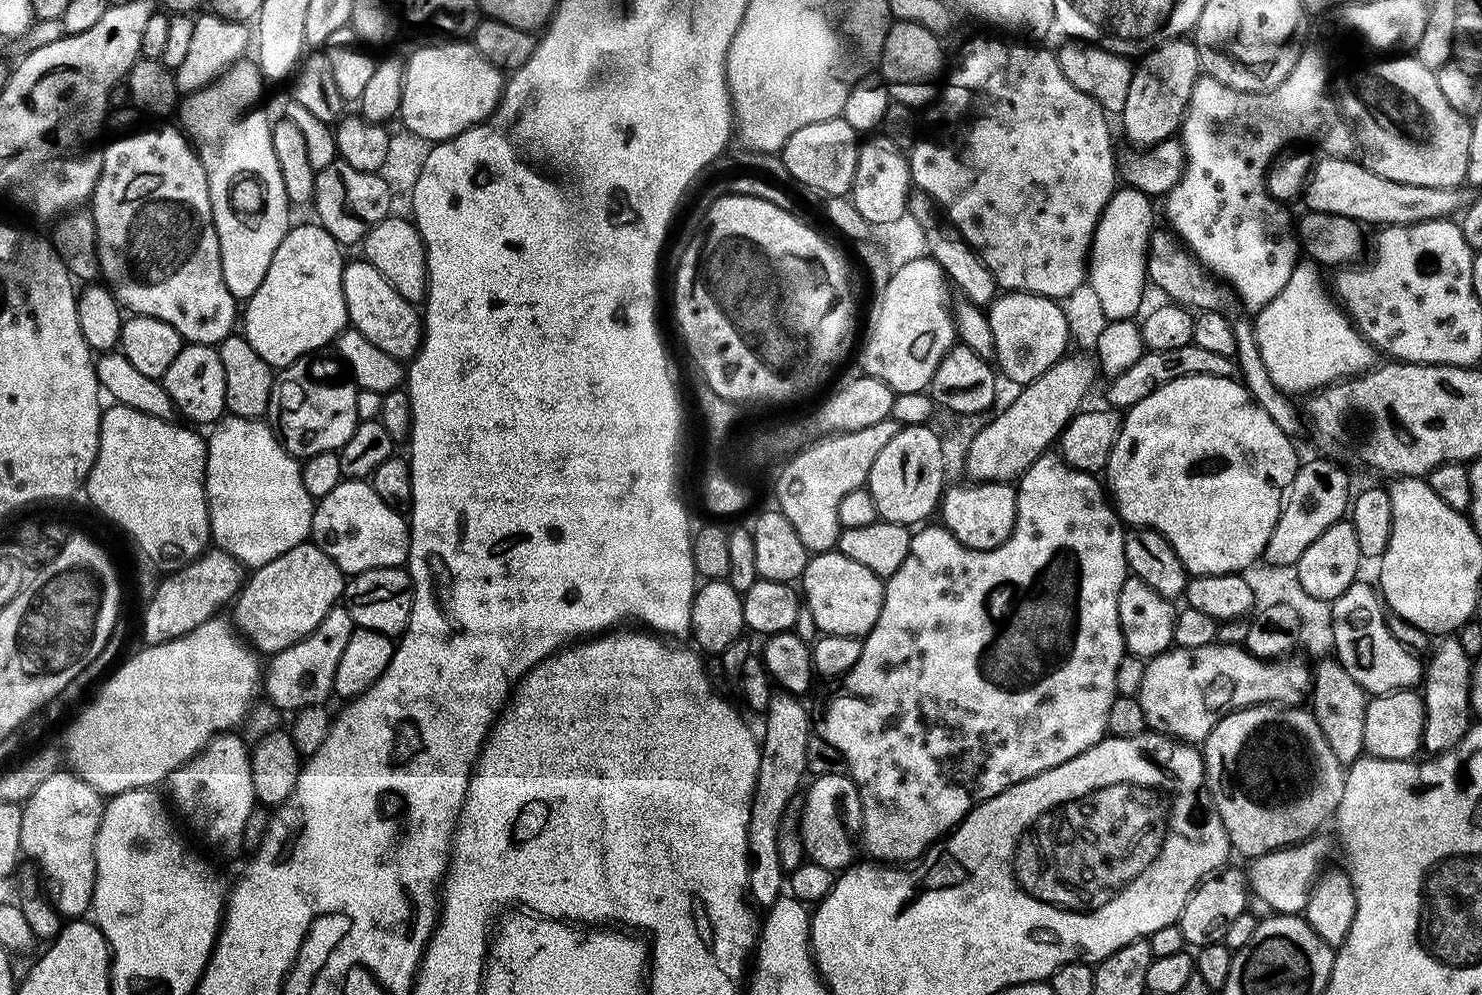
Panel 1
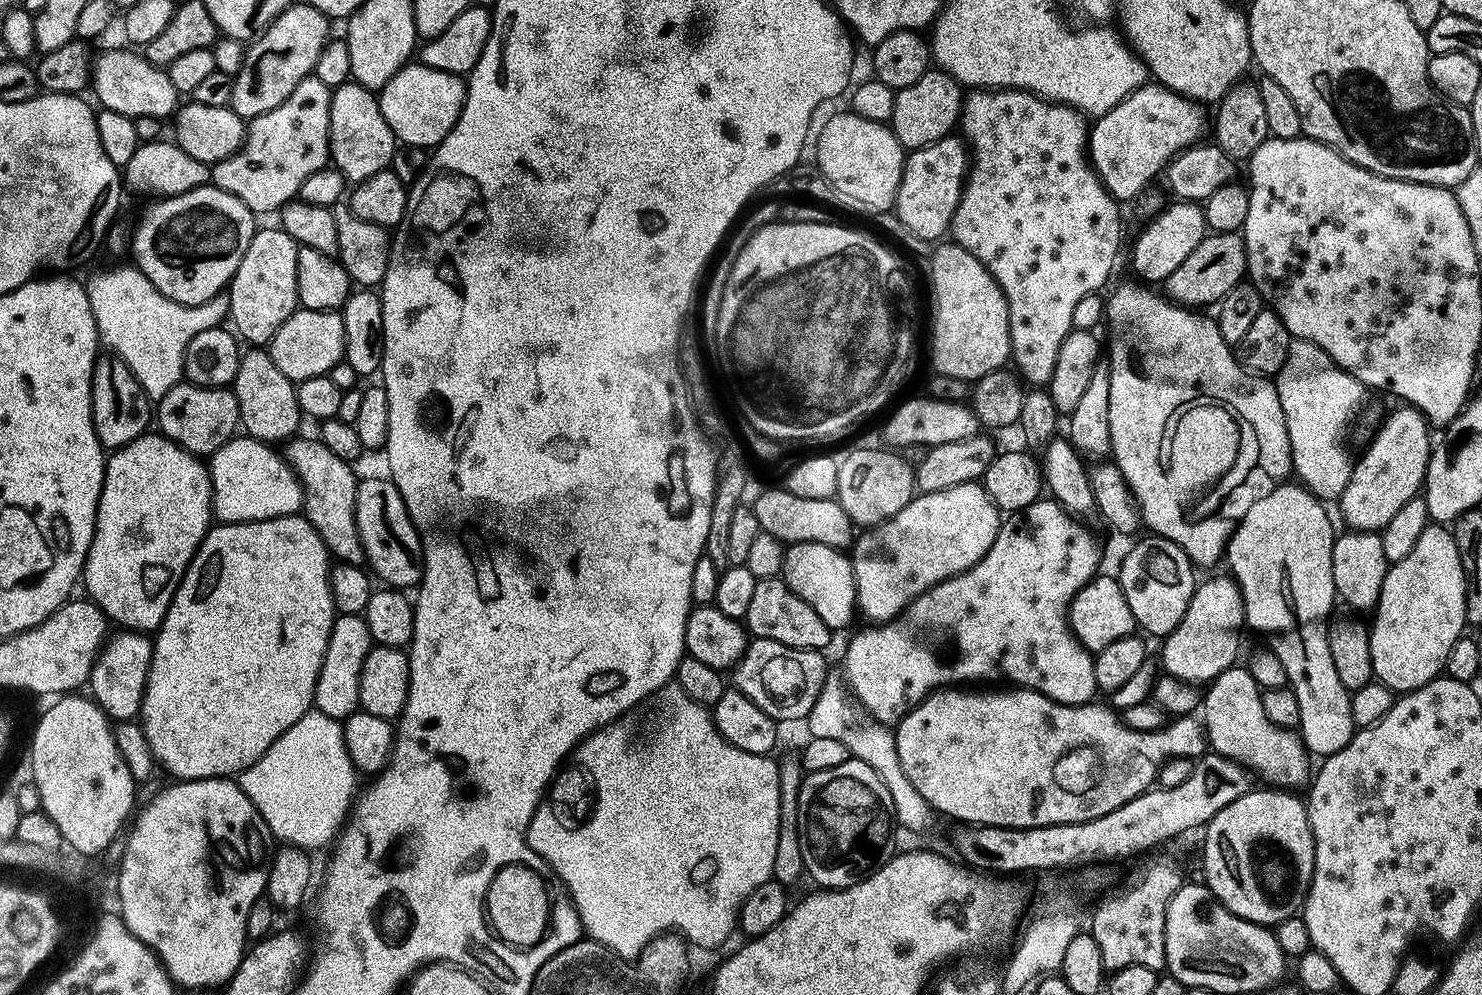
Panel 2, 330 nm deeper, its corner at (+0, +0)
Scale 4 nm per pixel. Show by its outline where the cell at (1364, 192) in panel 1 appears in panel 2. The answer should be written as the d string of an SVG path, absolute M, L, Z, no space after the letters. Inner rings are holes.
M1147 82L1136 88L1128 97L1122 98L1112 110L1095 117L1088 133L1088 159L1106 190L1118 202L1132 200L1152 179L1159 177L1168 167L1169 160L1185 152L1193 144L1201 143L1204 127L1210 120L1204 117L1205 109L1194 100L1188 100L1182 94L1165 88L1163 84Z

